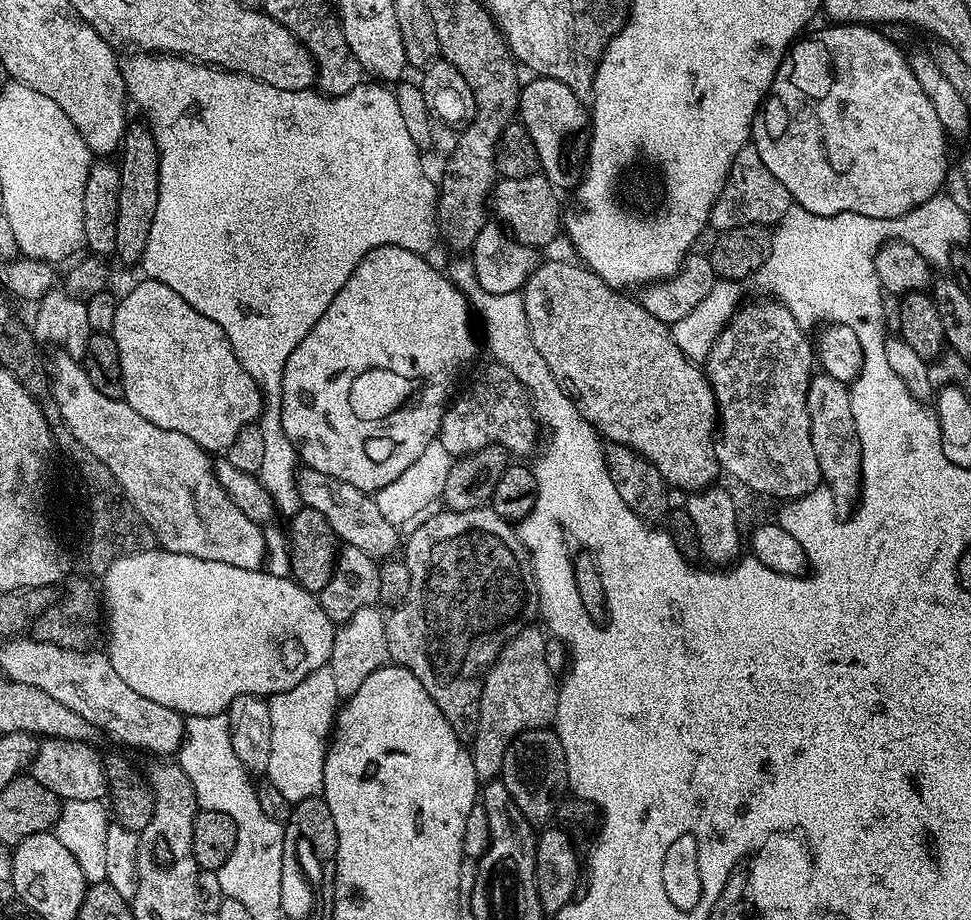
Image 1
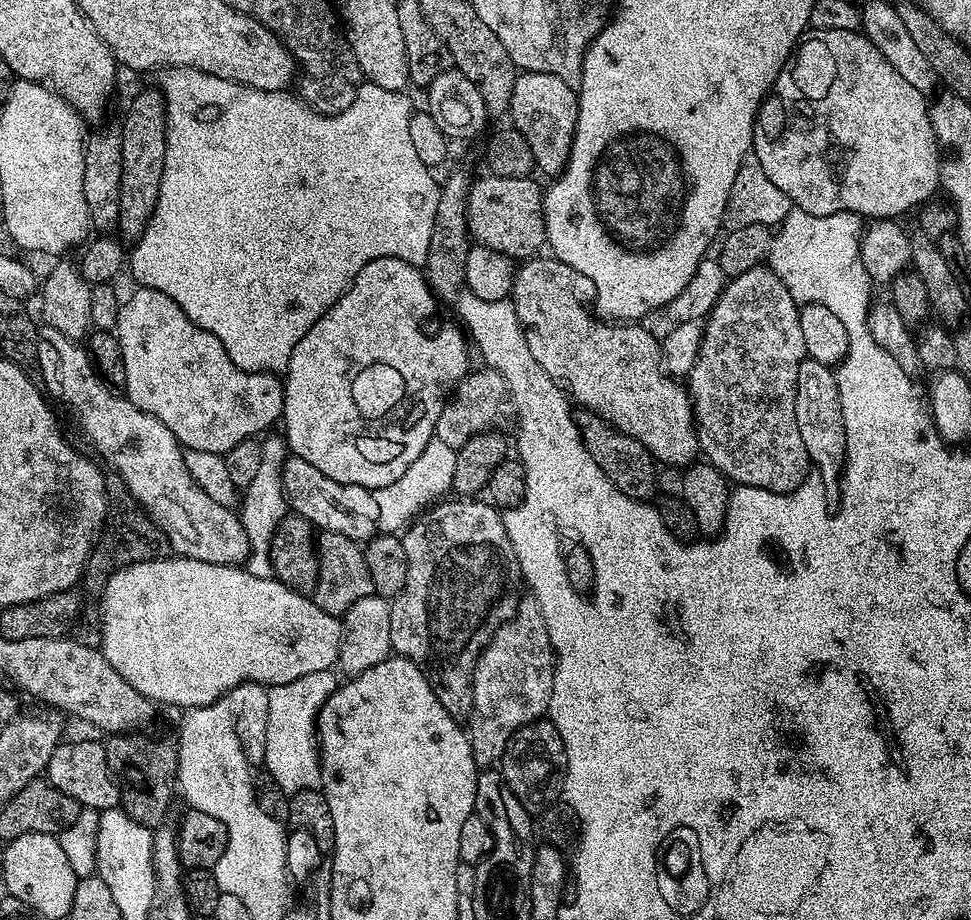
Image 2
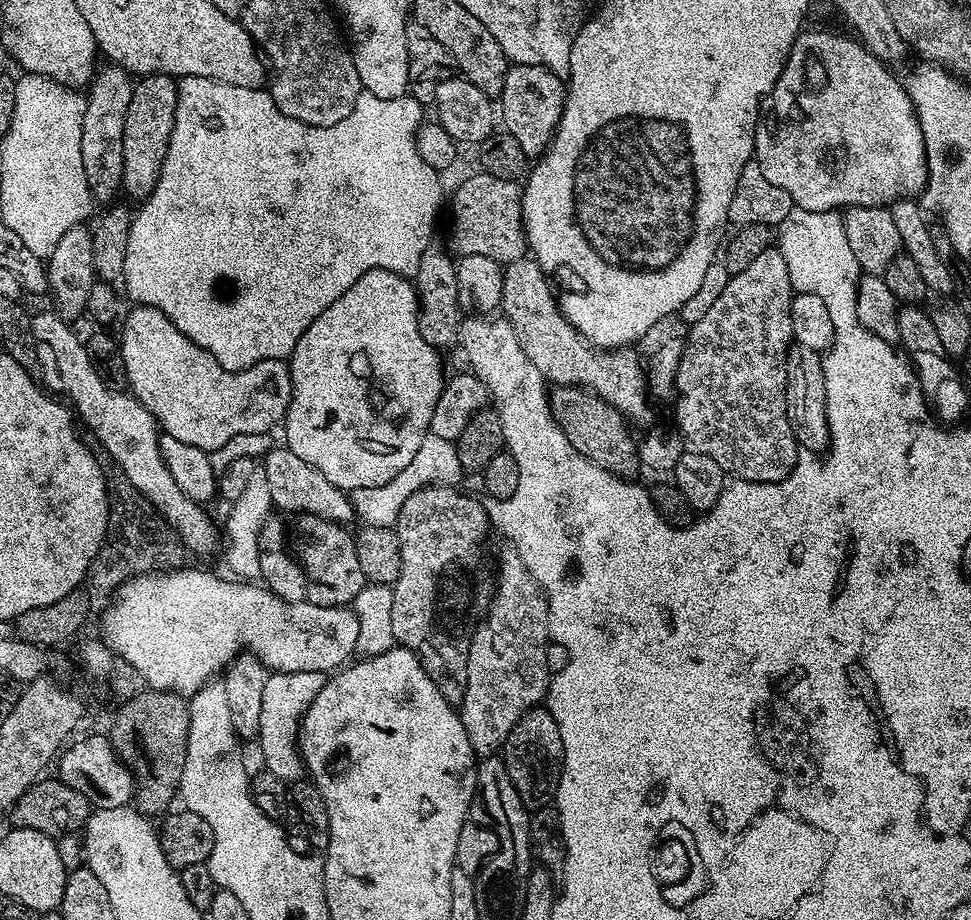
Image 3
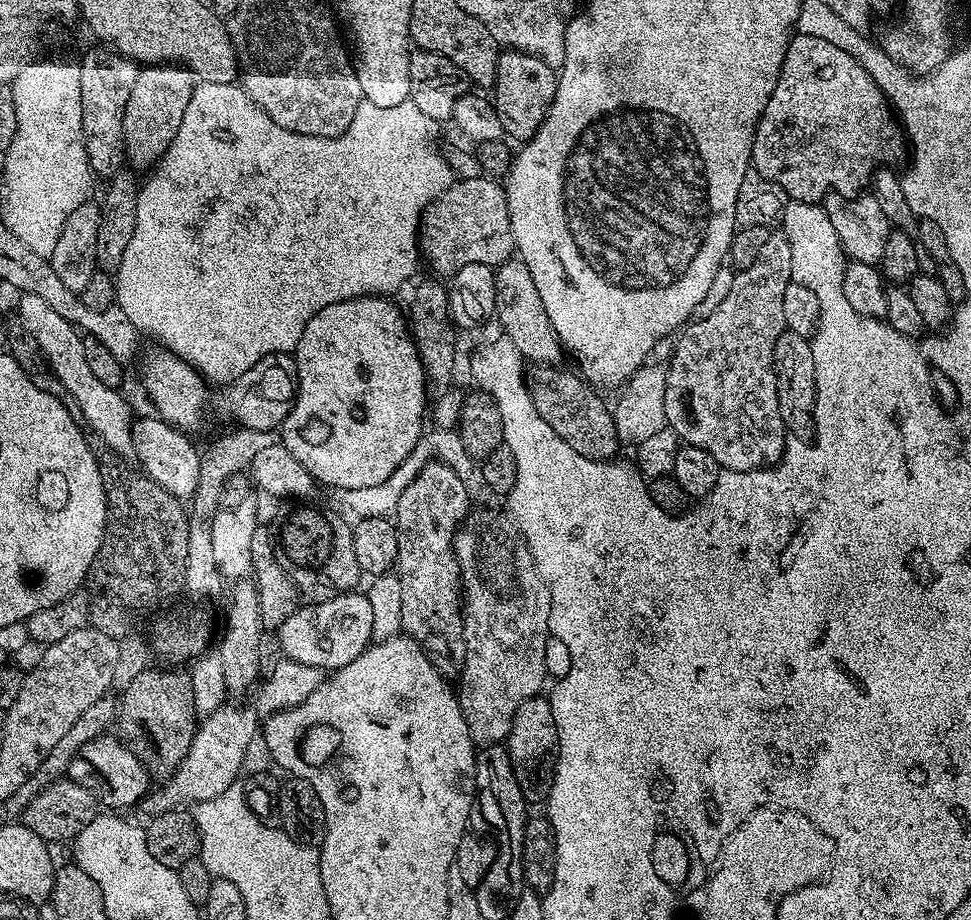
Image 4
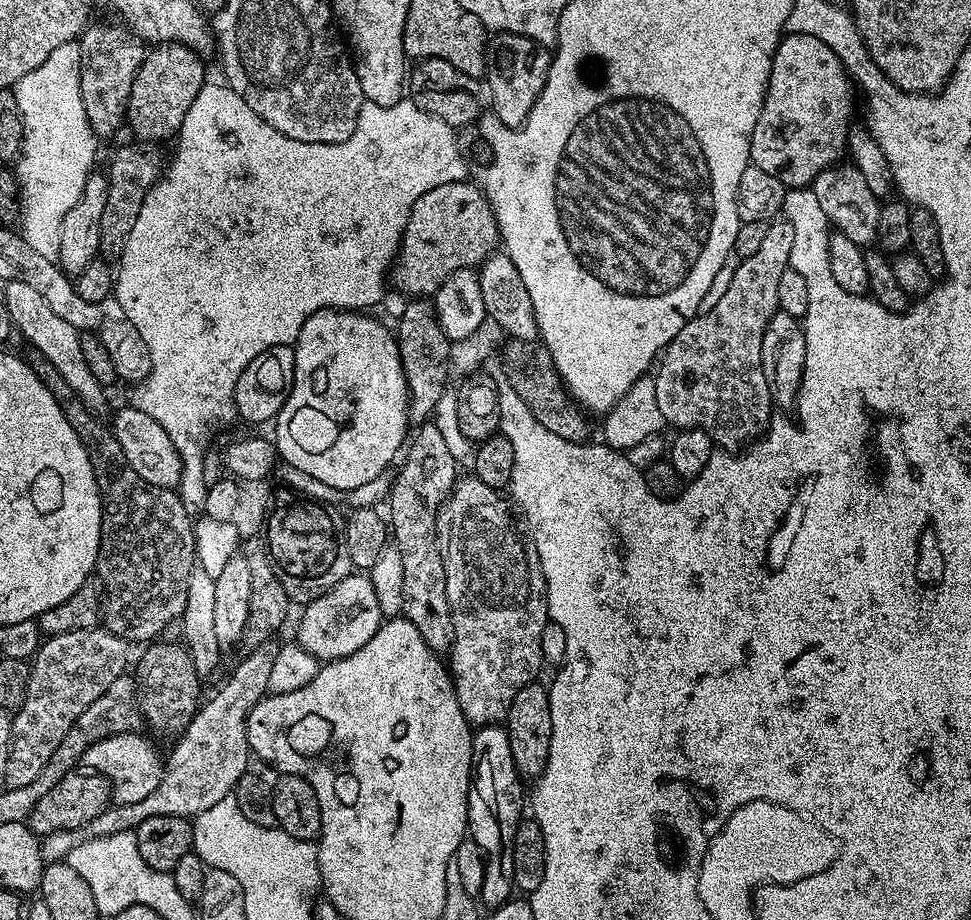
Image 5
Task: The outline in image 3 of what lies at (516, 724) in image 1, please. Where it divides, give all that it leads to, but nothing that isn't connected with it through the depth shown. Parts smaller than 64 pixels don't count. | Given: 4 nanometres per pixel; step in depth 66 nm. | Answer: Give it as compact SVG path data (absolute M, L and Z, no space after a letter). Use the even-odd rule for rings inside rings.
M514 550L500 556L500 577L494 584L494 595L482 623L472 634L470 654L466 662L464 701L458 706L460 721L470 738L477 757L495 756L503 749L510 730L530 709L537 707L548 695L548 644L550 645L550 601L543 588L526 570L522 558Z

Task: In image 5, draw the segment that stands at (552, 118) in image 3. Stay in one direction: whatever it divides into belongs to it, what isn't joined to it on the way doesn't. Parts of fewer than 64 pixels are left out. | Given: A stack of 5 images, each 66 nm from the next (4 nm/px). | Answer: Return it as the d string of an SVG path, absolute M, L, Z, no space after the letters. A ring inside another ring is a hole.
M498 32L489 39L486 45L486 88L492 91L491 111L506 127L520 128L526 122L540 91L546 86L551 65L552 52L522 34Z

